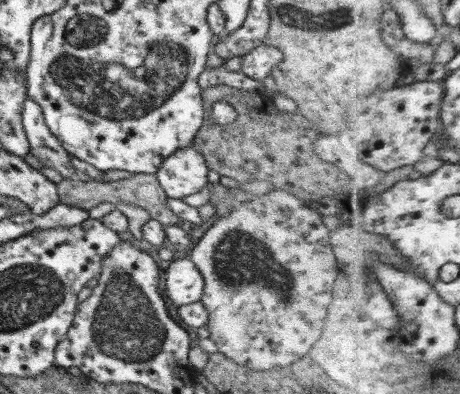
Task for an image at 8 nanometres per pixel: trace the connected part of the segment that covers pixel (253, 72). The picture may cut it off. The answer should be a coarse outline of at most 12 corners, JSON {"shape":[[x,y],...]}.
{"shape":[[262,43],[242,56],[241,72],[262,81],[282,60]]}

